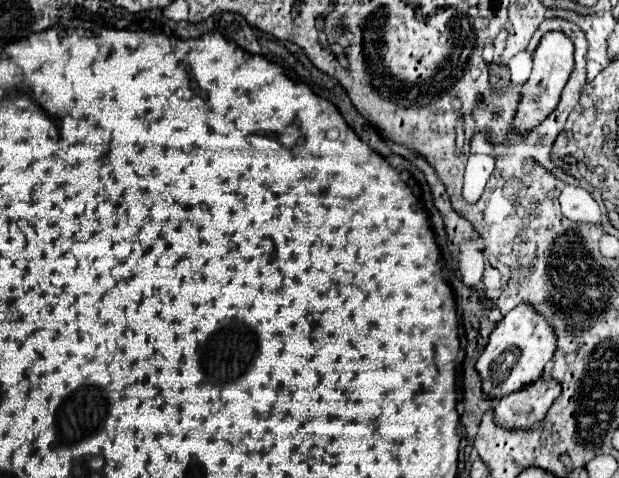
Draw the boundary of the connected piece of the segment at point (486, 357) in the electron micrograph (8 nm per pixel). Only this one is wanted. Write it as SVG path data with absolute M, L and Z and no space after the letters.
M531 304L515 306L491 332L489 344L477 360L477 372L483 378L483 392L499 400L515 390L521 390L525 384L535 382L541 376L545 364L553 358L555 348L557 334L545 316L541 316L541 312L537 312Z

